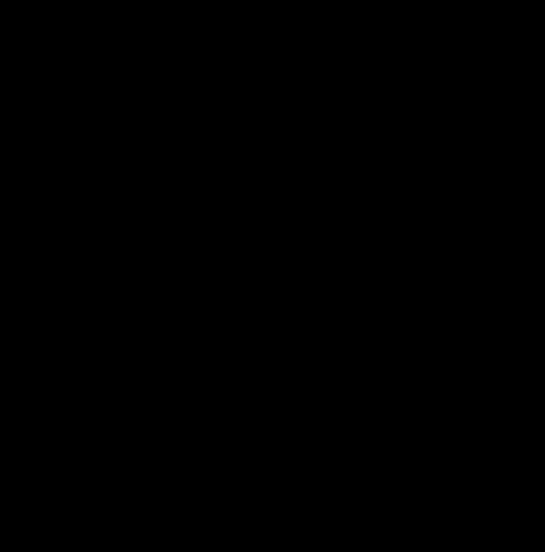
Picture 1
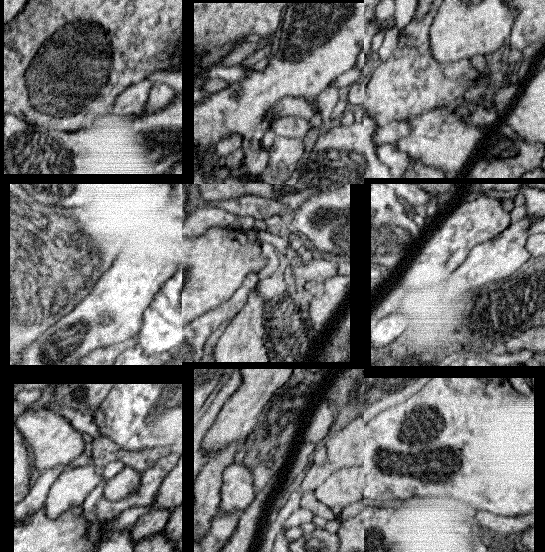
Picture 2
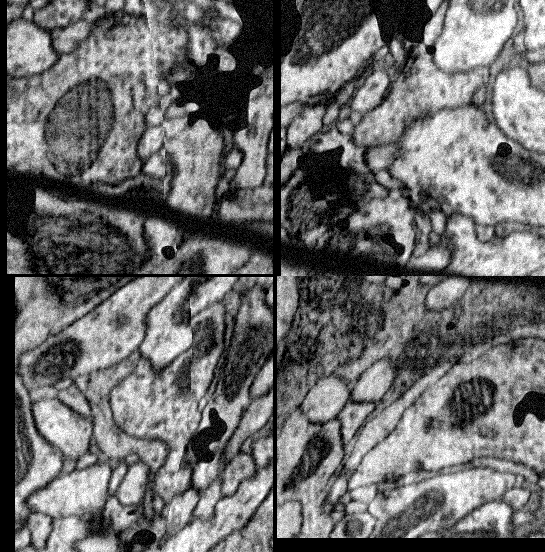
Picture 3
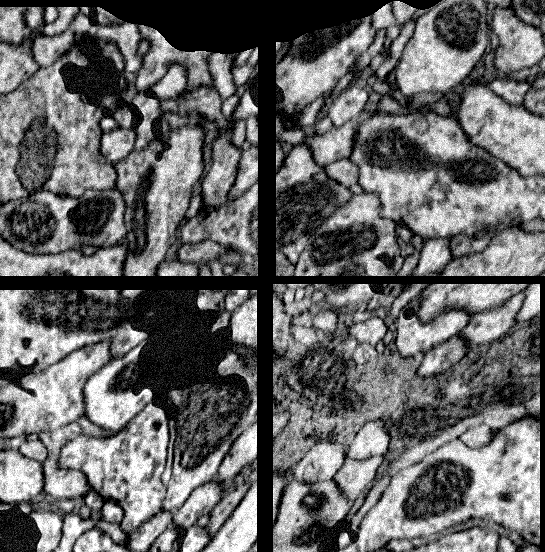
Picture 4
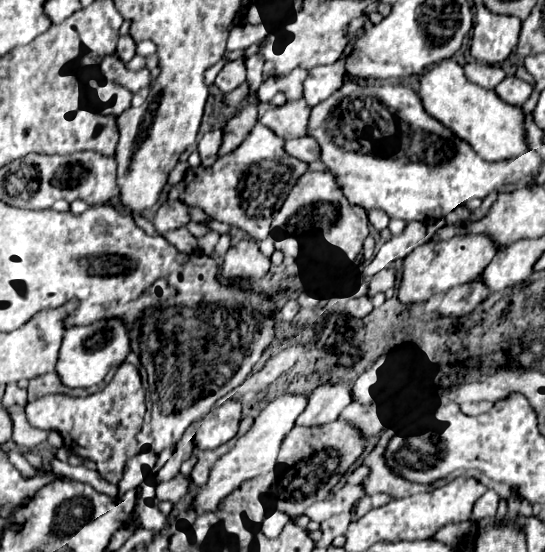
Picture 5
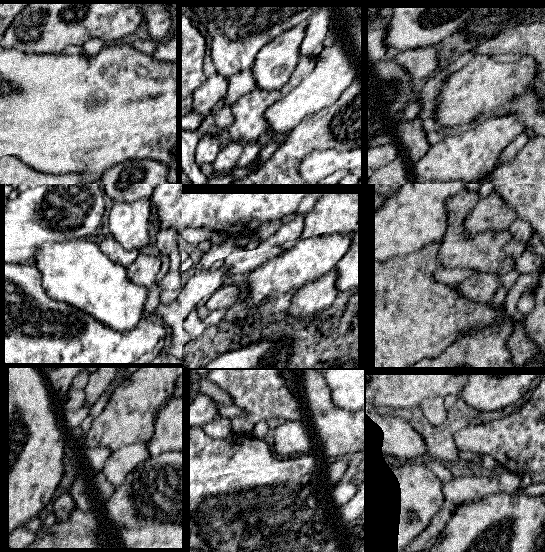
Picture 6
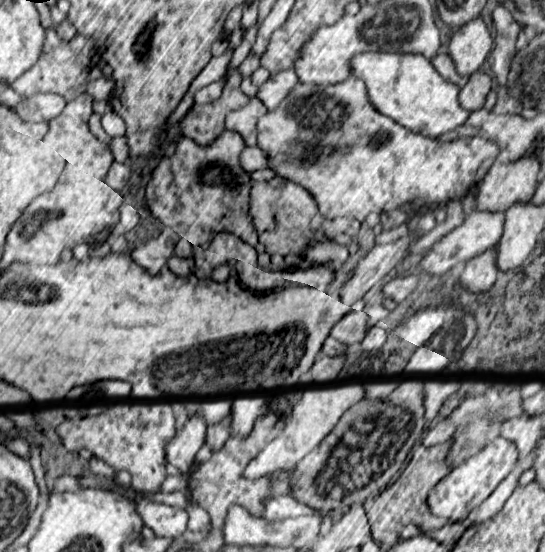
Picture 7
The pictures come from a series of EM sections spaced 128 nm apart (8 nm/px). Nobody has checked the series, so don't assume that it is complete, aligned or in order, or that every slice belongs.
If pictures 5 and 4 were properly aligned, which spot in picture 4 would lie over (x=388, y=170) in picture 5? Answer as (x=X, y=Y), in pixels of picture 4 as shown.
(x=412, y=192)

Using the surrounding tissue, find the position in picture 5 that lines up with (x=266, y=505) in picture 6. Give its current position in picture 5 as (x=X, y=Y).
(x=190, y=323)

